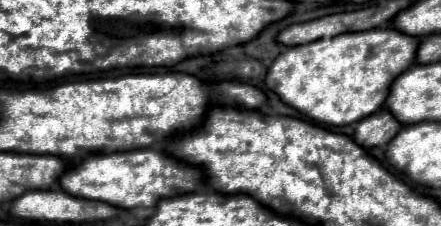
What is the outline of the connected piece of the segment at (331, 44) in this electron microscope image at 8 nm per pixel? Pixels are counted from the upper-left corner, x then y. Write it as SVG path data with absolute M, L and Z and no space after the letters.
M394 27L342 33L284 49L268 69L266 85L300 113L320 123L344 127L384 107L396 77L414 65L418 47L418 37Z

